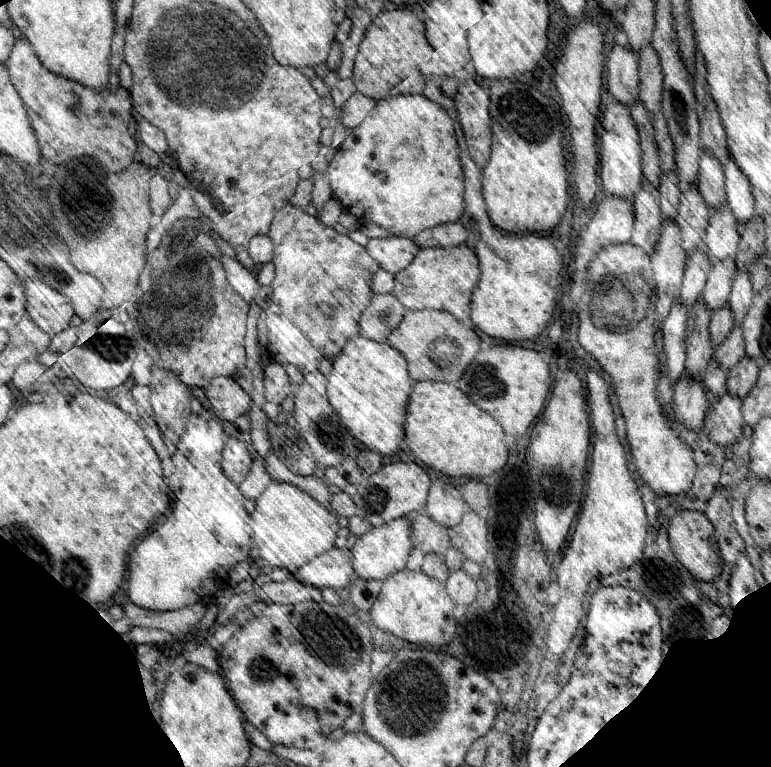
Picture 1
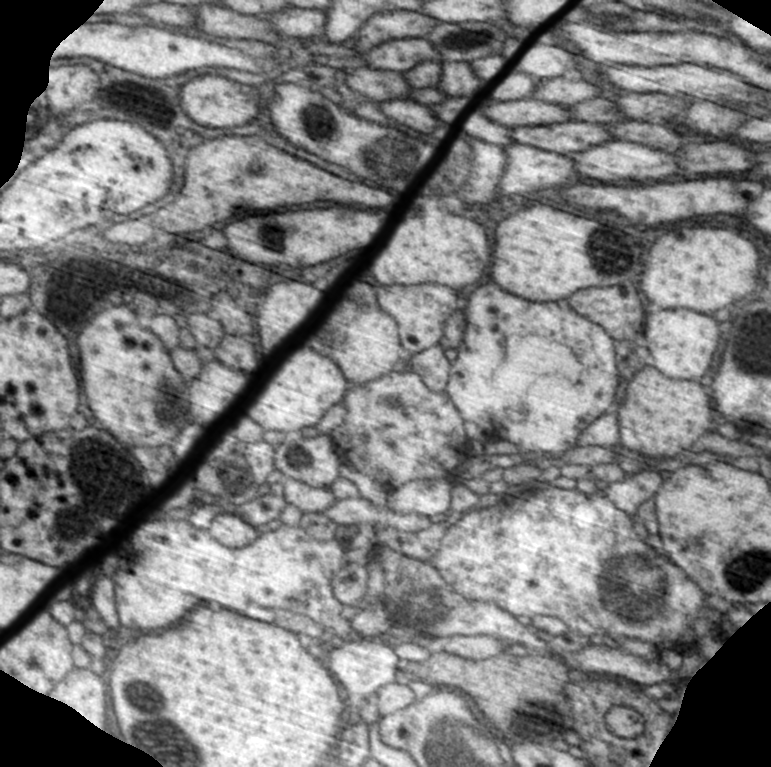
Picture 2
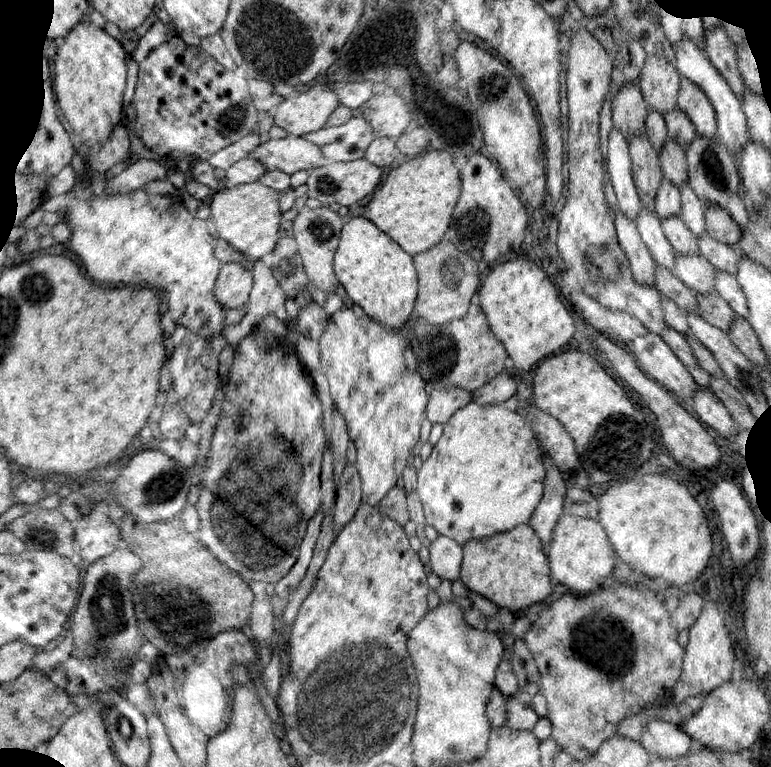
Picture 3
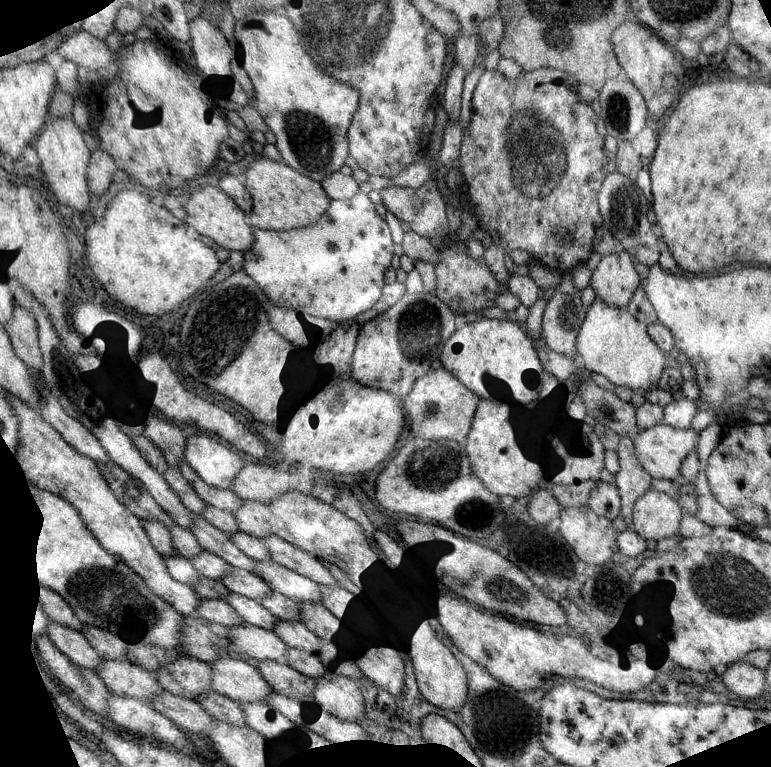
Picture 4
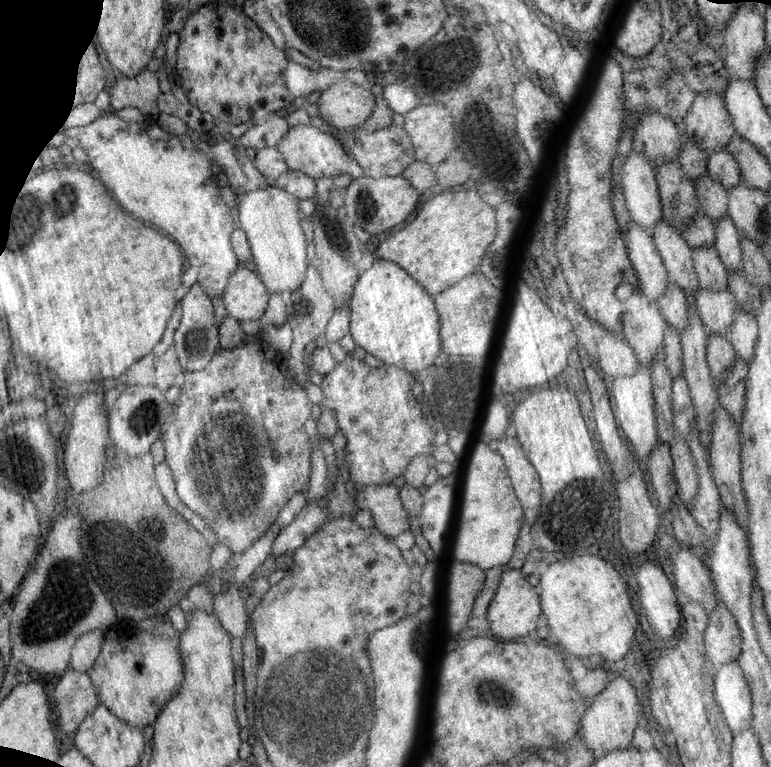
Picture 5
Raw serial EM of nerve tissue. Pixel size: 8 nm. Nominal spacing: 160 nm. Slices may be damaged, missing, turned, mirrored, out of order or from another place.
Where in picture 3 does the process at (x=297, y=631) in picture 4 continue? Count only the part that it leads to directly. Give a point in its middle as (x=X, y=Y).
(x=672, y=162)

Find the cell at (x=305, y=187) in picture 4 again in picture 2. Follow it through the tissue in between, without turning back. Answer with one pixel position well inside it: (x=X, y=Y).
(x=662, y=418)

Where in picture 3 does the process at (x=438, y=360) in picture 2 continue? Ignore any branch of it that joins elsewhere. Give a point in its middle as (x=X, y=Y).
(x=442, y=407)

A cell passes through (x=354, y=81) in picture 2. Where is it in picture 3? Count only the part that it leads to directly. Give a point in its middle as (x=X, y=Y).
(x=659, y=84)

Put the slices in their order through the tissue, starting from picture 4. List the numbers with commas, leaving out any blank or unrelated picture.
4, 5, 3, 1, 2

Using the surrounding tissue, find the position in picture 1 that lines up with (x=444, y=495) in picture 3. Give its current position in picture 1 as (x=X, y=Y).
(x=359, y=174)

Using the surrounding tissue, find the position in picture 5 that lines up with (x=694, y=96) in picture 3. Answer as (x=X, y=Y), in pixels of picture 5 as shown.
(x=745, y=163)

